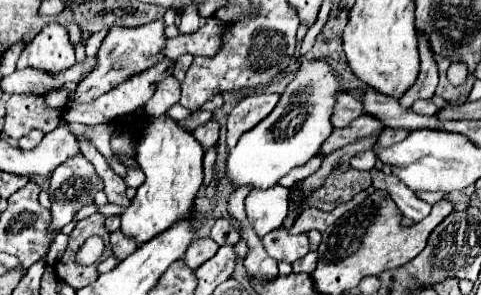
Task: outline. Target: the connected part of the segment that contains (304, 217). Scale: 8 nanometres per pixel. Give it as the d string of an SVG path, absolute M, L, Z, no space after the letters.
M362 191L362 193L358 193L354 199L350 199L348 203L344 203L344 205L340 205L340 207L336 207L334 211L330 211L330 213L324 213L324 211L320 211L320 209L306 209L302 215L300 215L300 219L294 223L294 227L290 229L290 233L296 233L296 235L300 235L300 233L306 233L306 231L310 231L310 229L318 229L318 231L324 231L328 225L332 225L338 217L342 217L346 211L350 211L350 209L354 209L356 205L360 205L364 199L368 197L368 193L366 191Z

